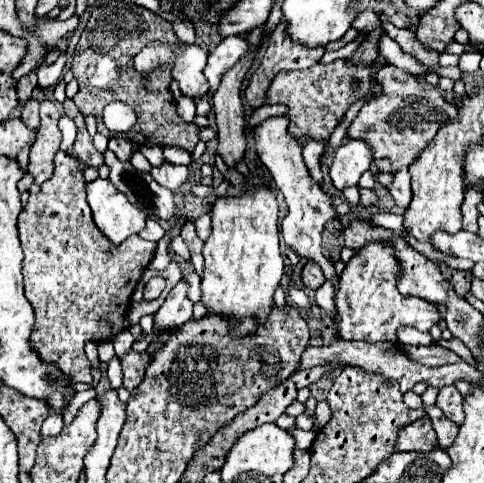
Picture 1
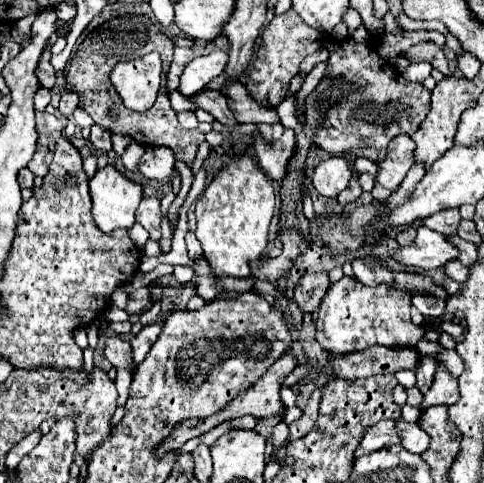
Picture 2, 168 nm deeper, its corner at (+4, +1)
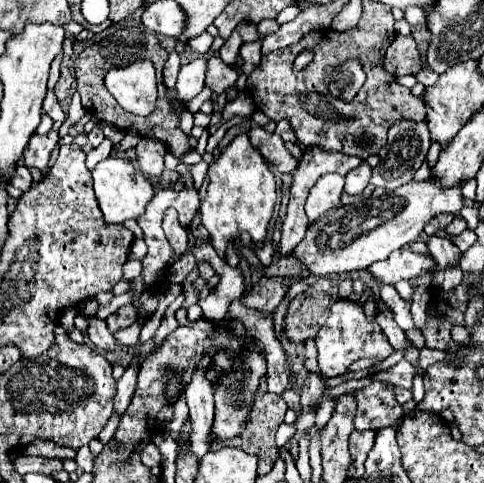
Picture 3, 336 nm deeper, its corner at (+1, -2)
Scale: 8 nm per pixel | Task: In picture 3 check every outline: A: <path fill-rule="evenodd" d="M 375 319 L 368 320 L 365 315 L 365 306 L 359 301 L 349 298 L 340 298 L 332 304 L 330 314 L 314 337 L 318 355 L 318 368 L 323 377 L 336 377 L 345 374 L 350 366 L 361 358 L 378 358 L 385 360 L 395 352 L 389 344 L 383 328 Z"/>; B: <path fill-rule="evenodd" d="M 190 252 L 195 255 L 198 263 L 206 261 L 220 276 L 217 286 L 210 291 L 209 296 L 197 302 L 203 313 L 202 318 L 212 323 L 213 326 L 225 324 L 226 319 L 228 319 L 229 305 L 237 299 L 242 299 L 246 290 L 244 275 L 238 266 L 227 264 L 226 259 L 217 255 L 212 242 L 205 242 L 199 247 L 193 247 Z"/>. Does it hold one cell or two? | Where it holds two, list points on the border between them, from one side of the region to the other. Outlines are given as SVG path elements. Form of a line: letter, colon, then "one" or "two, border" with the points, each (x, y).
A: one
B: one

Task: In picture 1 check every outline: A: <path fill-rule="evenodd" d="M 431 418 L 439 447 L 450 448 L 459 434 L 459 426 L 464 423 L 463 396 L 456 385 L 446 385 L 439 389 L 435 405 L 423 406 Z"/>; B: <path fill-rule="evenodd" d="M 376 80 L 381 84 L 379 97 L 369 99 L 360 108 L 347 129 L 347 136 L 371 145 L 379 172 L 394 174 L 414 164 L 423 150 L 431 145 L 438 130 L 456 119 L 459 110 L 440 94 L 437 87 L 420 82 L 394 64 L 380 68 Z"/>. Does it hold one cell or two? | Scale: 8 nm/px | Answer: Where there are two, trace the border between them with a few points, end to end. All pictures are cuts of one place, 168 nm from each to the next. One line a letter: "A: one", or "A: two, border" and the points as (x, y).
A: two, border (434, 405), (446, 415), (458, 426)
B: one

